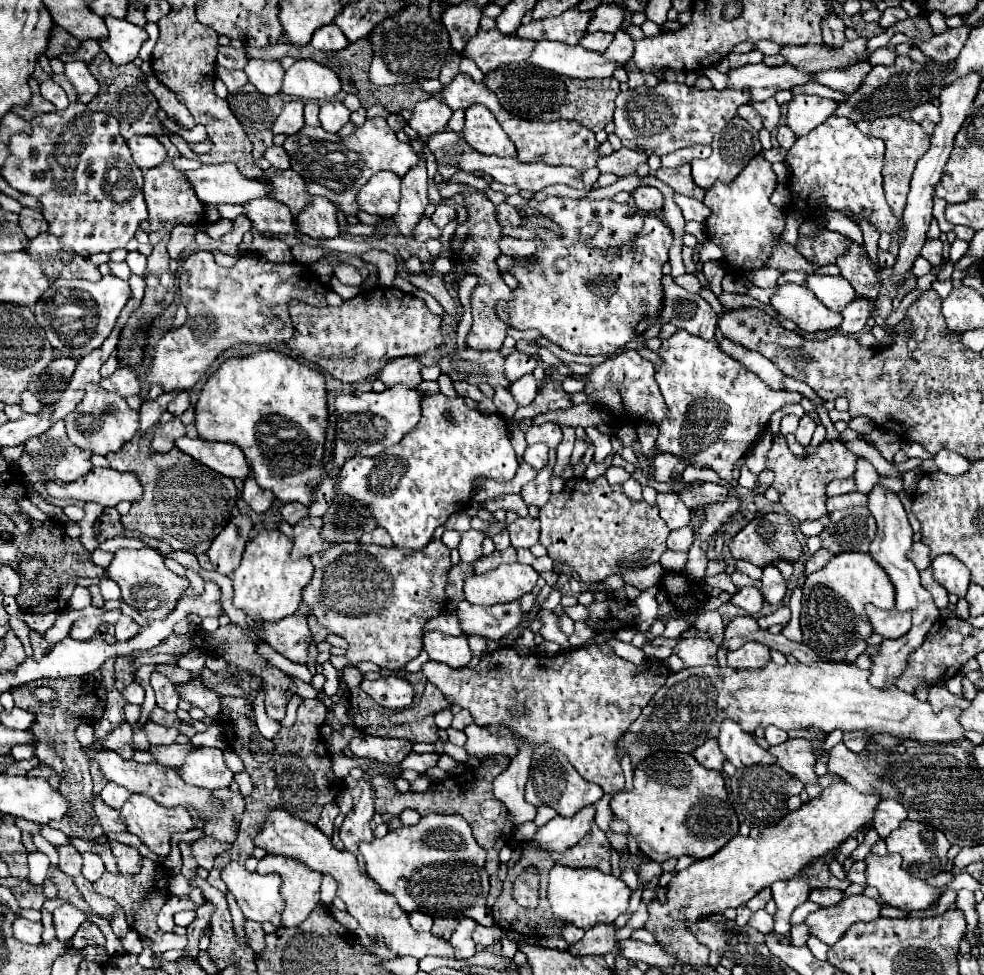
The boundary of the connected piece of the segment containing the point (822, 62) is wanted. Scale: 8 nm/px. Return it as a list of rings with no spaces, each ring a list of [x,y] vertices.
[[[866,39],[846,41],[840,49],[830,49],[828,45],[800,45],[782,47],[780,55],[786,65],[794,65],[804,73],[814,73],[822,69],[844,69],[852,65],[866,49]]]

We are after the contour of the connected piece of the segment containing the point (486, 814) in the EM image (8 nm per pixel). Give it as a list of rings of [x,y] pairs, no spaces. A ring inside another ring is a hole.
[[[500,757],[500,759],[486,759],[484,765],[476,771],[466,771],[464,775],[454,775],[446,781],[440,781],[440,783],[432,783],[428,791],[424,793],[404,793],[404,795],[398,795],[396,789],[394,789],[394,783],[384,779],[384,777],[374,777],[372,779],[372,789],[376,793],[376,811],[378,813],[392,813],[392,815],[400,815],[404,809],[414,809],[418,811],[422,817],[430,815],[430,813],[458,813],[462,815],[472,831],[474,831],[474,839],[478,841],[478,845],[488,853],[486,855],[486,869],[488,869],[488,875],[494,875],[500,861],[498,861],[498,853],[504,845],[508,845],[512,833],[514,833],[514,827],[510,825],[510,821],[506,821],[506,807],[494,797],[492,793],[492,781],[496,775],[500,775],[504,769],[508,767],[508,759],[506,757]],[[506,823],[508,823],[508,837],[506,837]]]

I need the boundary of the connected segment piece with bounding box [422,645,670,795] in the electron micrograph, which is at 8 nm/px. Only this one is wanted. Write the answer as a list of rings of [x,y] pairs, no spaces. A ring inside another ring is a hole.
[[[608,645],[566,649],[554,657],[520,655],[514,647],[498,647],[490,653],[484,653],[474,669],[472,667],[450,669],[444,663],[426,661],[422,665],[422,673],[432,685],[436,685],[444,693],[444,697],[452,705],[460,705],[462,709],[468,709],[476,725],[508,727],[518,747],[522,745],[538,747],[546,743],[552,745],[570,759],[572,767],[586,781],[600,785],[602,791],[610,795],[624,789],[624,775],[618,761],[618,737],[622,737],[622,733],[626,733],[626,729],[638,719],[644,705],[648,705],[648,701],[654,697],[654,693],[662,687],[662,683],[670,675],[664,663],[646,661],[644,665],[634,665],[616,657]],[[514,707],[524,707],[524,713],[514,715],[512,713]]]

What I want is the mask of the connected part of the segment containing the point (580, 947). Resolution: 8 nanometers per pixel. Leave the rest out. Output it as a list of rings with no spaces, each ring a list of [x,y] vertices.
[[[614,923],[594,925],[586,931],[582,941],[570,945],[572,955],[604,955],[604,953],[618,953],[618,929]]]

